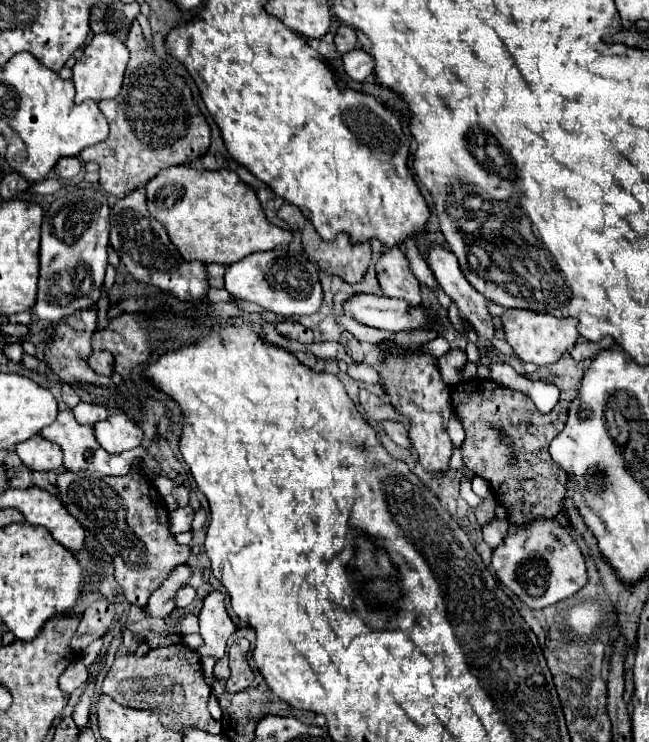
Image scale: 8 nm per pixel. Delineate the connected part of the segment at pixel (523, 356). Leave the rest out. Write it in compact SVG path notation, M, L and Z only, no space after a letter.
M504 310L502 322L506 330L506 342L514 348L522 362L532 362L536 366L550 366L558 362L564 352L570 352L572 346L580 342L576 318L554 318L550 314L536 314L530 310Z

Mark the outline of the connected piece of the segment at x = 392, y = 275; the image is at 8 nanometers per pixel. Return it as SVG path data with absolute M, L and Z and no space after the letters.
M390 248L382 254L376 264L378 282L386 296L406 300L410 306L418 306L420 300L420 282L408 268L408 260L402 250Z

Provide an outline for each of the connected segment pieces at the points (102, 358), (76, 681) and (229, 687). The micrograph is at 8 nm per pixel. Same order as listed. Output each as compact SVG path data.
M92 352L90 354L90 358L88 358L88 364L92 366L92 370L94 372L98 372L98 374L104 374L104 376L112 376L112 372L114 372L114 356L112 356L112 352Z
M76 660L76 662L72 662L72 664L64 670L64 674L60 676L60 688L62 688L64 692L72 694L72 692L74 692L78 686L82 686L86 680L88 680L88 670L86 670L86 666L84 666L80 660Z
M240 638L230 646L231 675L226 682L226 690L229 693L244 690L254 682L254 672L250 670L248 662L246 662L246 652L248 652L246 638Z

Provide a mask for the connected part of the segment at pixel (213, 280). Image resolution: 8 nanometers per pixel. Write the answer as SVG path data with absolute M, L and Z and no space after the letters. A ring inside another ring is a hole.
M208 264L208 266L206 266L208 284L214 286L214 288L222 288L222 286L224 286L224 282L222 282L224 272L226 272L226 266L222 266L222 264Z

